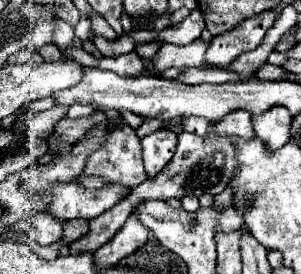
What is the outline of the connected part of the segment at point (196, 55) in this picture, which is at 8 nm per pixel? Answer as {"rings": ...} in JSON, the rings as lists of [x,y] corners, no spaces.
{"rings":[[[194,40],[186,46],[176,44],[162,44],[162,48],[156,52],[154,58],[144,60],[144,72],[152,76],[160,76],[166,68],[204,68],[204,52],[208,44],[202,40]]]}

